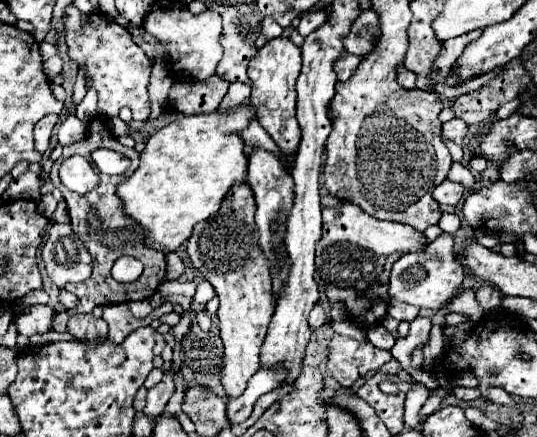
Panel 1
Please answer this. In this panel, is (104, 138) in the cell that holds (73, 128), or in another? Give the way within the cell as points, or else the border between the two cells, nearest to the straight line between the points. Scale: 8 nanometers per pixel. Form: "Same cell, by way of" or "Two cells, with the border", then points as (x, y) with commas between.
Two cells, with the border (64, 147), (68, 144), (72, 144), (72, 142), (77, 142), (78, 140), (81, 140), (86, 135), (87, 123)

